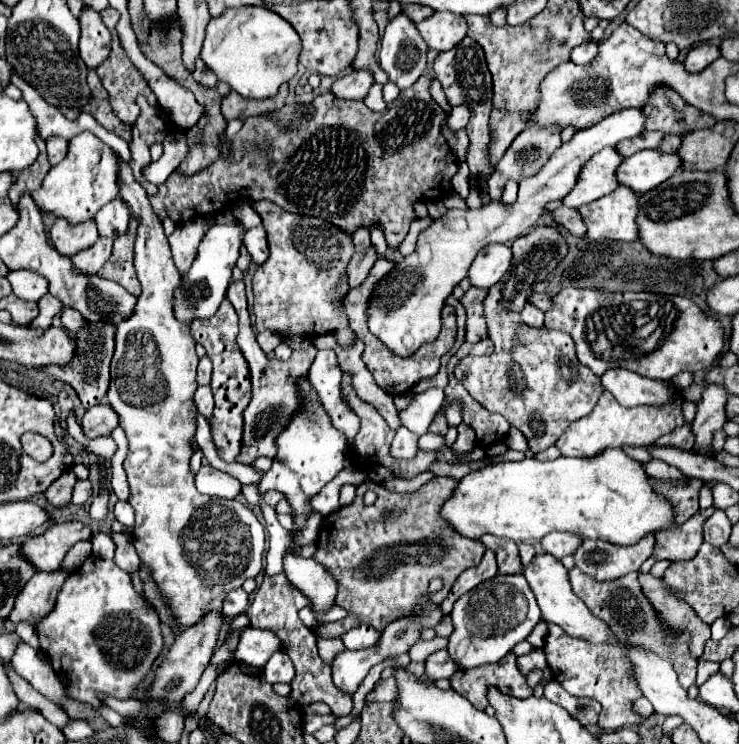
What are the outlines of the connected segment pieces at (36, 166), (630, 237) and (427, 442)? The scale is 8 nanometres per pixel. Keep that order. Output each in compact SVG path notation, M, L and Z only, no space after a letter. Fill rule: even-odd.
M36 138L36 144L38 144L38 148L40 148L40 154L38 154L36 162L34 162L32 166L24 168L22 172L18 172L16 178L14 178L14 184L12 184L10 190L8 190L8 198L12 200L14 206L18 204L20 194L22 194L26 188L38 188L40 182L44 180L46 172L50 170L50 164L48 164L48 160L46 160L46 146L44 146L44 140L42 140L42 138Z
M618 186L608 196L594 200L592 204L578 208L584 224L586 224L586 240L620 240L634 242L636 240L636 212L638 212L638 196L628 192L628 188Z
M428 432L428 434L424 434L420 438L420 450L424 450L424 452L432 452L432 450L436 450L440 446L444 446L444 438L442 436L434 436L434 434Z

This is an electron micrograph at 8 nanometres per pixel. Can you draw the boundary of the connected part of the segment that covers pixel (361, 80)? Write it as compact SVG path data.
M352 70L350 74L338 78L332 86L332 94L336 98L346 100L362 100L362 96L368 94L368 88L372 86L374 76L370 70Z

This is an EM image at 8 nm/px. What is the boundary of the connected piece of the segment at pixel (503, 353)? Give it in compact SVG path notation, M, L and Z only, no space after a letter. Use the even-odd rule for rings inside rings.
M536 226L526 236L514 240L512 266L502 280L490 288L484 300L484 316L488 322L488 336L494 342L494 354L462 358L454 368L456 380L464 384L470 396L490 412L502 414L518 428L526 436L532 452L542 452L556 444L572 422L592 412L596 400L604 392L600 378L576 360L574 344L568 334L544 328L524 328L524 324L520 324L520 312L532 284L544 280L562 260L566 250L566 240L552 226Z

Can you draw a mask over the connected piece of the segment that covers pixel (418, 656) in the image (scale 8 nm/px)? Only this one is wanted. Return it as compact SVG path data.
M436 636L432 640L422 640L422 639L418 640L409 650L411 662L408 666L406 666L406 670L411 672L415 676L420 677L420 674L412 672L414 664L422 664L422 666L424 666L424 674L425 674L426 658L433 652L442 648L446 648L447 646L448 646L448 638Z

